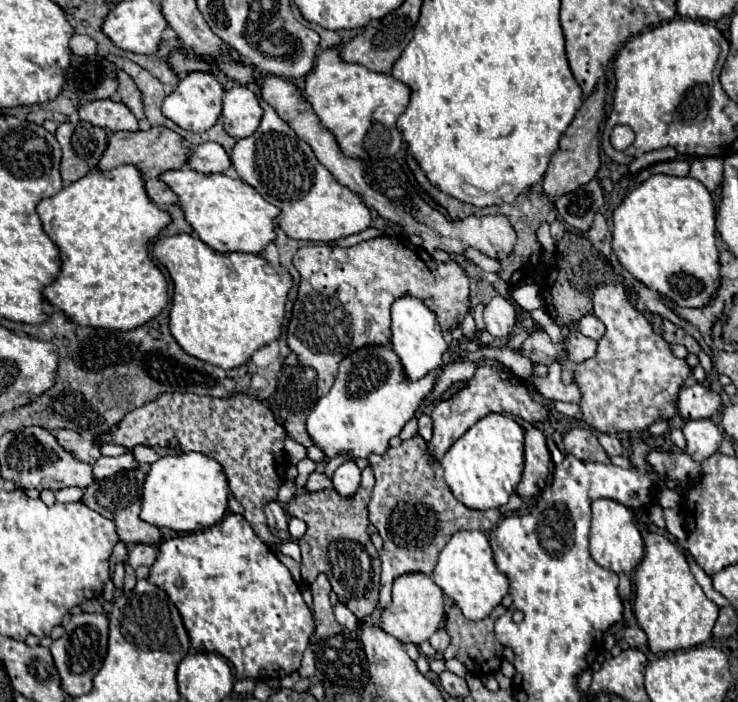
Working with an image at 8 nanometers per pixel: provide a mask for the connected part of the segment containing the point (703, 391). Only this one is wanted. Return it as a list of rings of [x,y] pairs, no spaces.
[[[700,382],[684,386],[678,396],[678,414],[684,420],[710,418],[722,408],[722,398],[718,392],[702,386]]]

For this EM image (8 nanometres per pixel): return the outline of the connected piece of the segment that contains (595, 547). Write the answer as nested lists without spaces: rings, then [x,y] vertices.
[[[600,498],[600,500],[592,502],[590,554],[600,566],[604,566],[616,574],[620,574],[620,572],[630,574],[638,566],[638,562],[642,560],[642,554],[644,554],[644,542],[642,542],[640,528],[638,528],[632,508],[616,502],[616,500],[610,500],[610,498]]]

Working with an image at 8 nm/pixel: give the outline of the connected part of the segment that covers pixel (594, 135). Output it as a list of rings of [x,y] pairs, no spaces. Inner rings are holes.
[[[602,78],[594,92],[590,96],[586,96],[582,108],[578,110],[574,122],[570,124],[568,132],[564,134],[564,138],[560,140],[560,148],[554,152],[548,170],[544,174],[544,192],[548,196],[562,196],[568,194],[572,190],[576,190],[578,186],[584,186],[586,182],[590,182],[598,168],[600,168],[600,140],[598,140],[598,132],[600,132],[600,124],[604,120],[604,104],[606,104],[606,80]]]

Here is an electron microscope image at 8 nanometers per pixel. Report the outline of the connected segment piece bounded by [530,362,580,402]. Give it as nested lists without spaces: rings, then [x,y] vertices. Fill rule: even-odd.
[[[552,362],[548,376],[534,378],[530,384],[534,390],[538,390],[542,396],[554,400],[554,402],[580,402],[580,388],[576,384],[564,386],[560,380],[562,366],[560,362]]]

